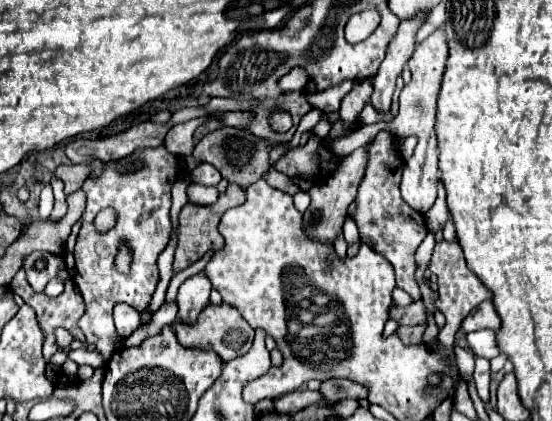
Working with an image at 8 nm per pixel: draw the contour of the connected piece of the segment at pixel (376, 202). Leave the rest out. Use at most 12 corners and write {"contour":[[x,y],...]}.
{"contour":[[381,130],[349,216],[361,240],[421,300],[415,250],[425,216],[399,194],[403,156]]}

